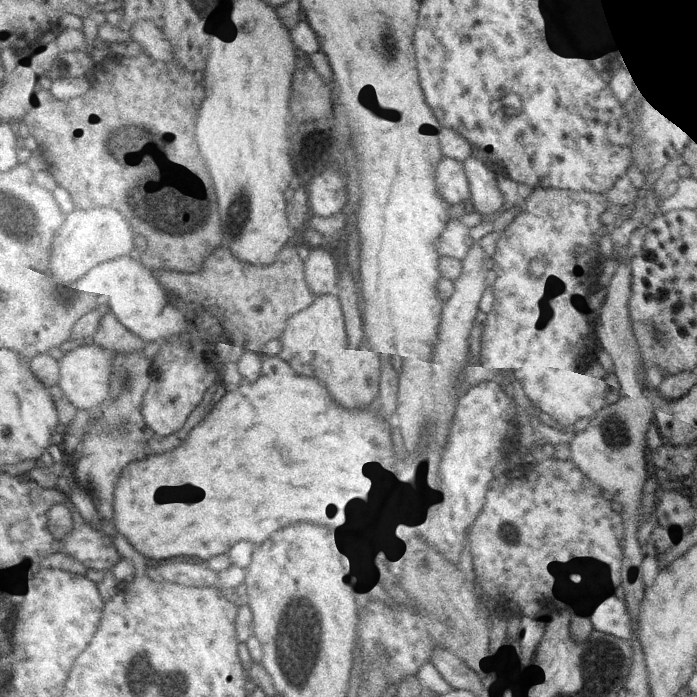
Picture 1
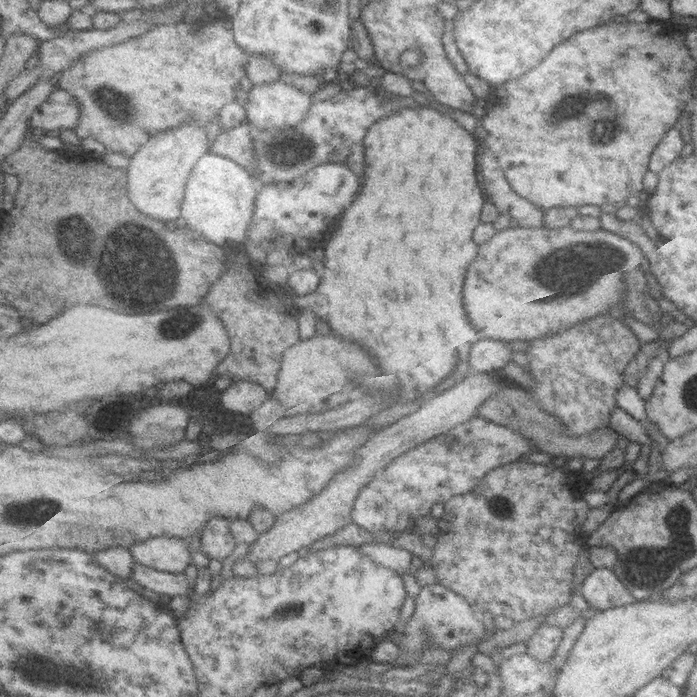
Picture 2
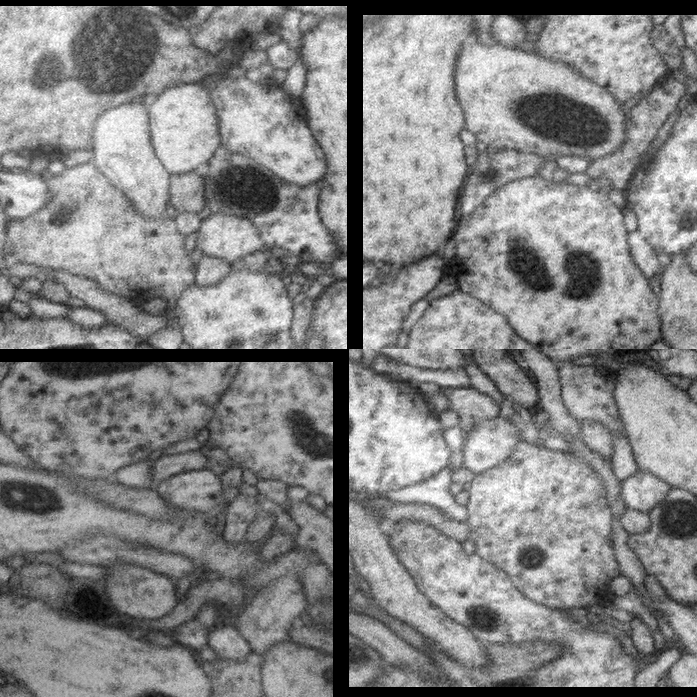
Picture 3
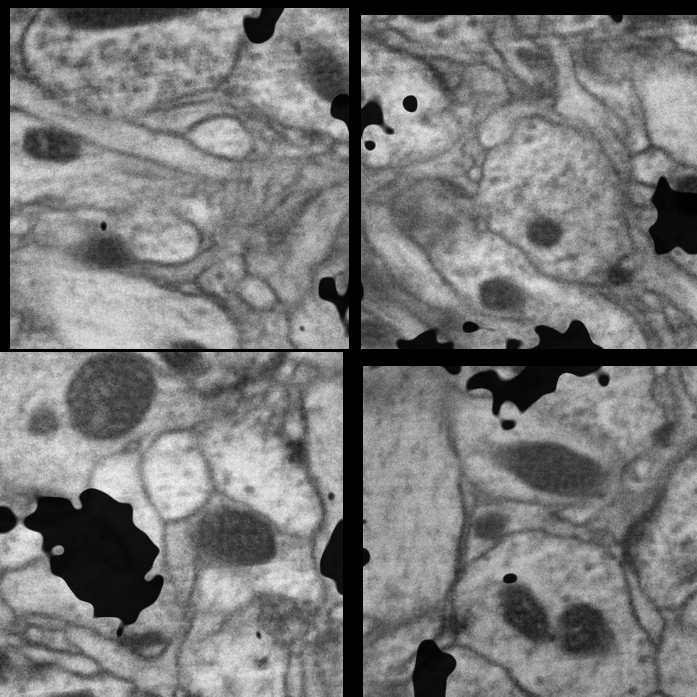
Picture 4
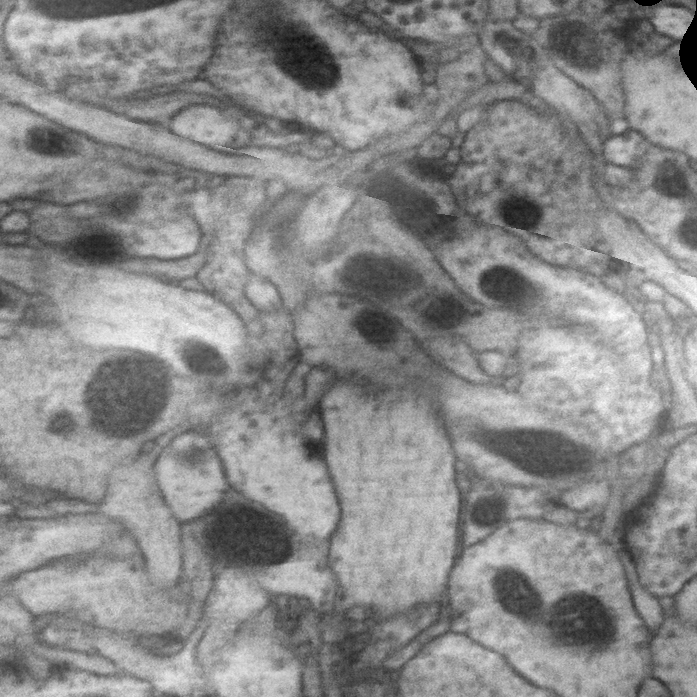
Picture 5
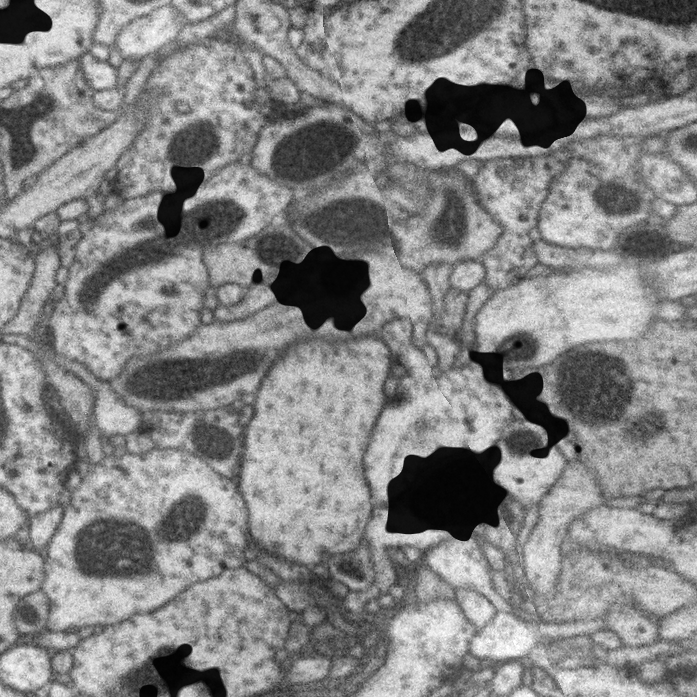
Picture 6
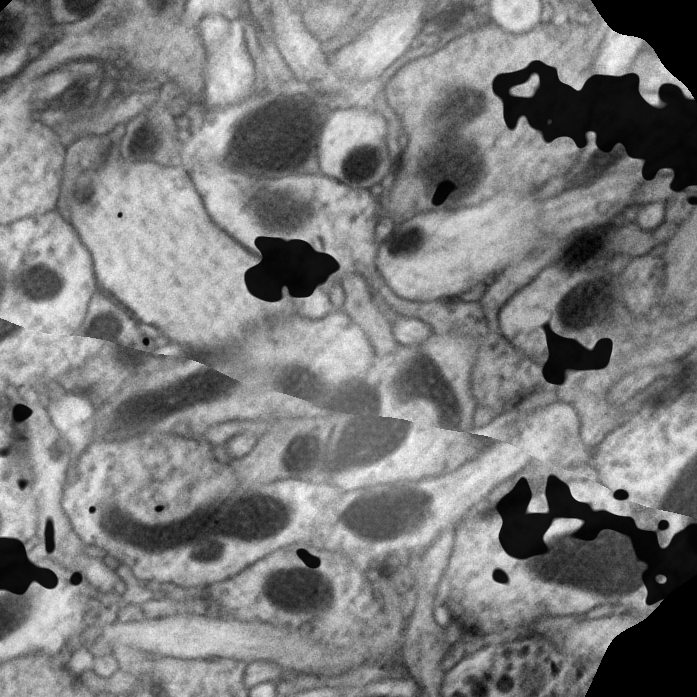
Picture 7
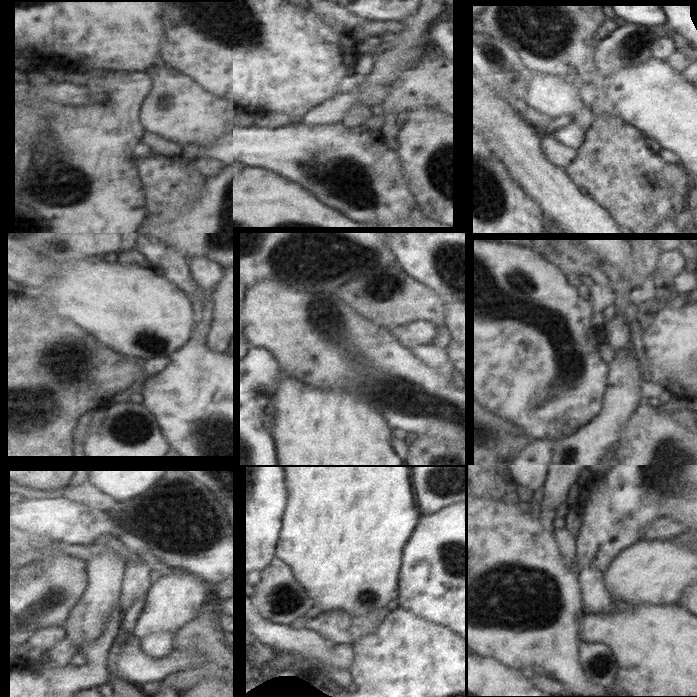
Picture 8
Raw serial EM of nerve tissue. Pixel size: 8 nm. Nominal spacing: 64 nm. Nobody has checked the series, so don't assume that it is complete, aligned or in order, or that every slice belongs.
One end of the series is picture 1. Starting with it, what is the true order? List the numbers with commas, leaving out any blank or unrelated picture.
1, 2, 3, 4, 5, 6, 7, 8

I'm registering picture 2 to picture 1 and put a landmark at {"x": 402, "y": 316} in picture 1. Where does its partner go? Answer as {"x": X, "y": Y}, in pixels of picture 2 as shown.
{"x": 280, "y": 478}

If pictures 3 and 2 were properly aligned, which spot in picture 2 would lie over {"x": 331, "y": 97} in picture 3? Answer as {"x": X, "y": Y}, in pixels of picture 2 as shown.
{"x": 356, "y": 251}

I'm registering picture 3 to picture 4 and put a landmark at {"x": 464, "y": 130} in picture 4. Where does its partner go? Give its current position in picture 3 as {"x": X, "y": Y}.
{"x": 451, "y": 454}

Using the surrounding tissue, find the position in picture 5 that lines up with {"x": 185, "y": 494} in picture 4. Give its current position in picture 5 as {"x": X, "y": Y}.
{"x": 202, "y": 494}

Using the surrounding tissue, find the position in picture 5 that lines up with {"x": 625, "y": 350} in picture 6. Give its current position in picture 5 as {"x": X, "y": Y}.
{"x": 100, "y": 355}

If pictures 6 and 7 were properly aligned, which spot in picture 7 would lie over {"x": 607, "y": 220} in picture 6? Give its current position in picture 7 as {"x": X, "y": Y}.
{"x": 559, "y": 294}

